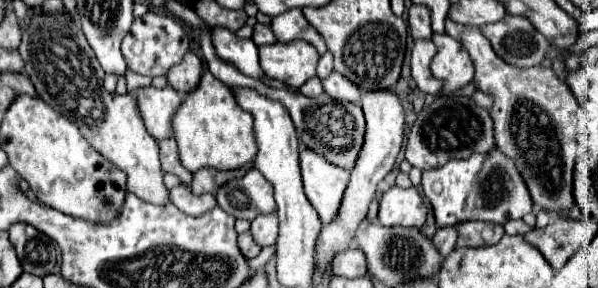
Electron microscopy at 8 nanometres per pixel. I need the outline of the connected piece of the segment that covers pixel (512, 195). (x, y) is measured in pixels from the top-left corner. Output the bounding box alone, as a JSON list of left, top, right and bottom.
[421,147,533,227]

